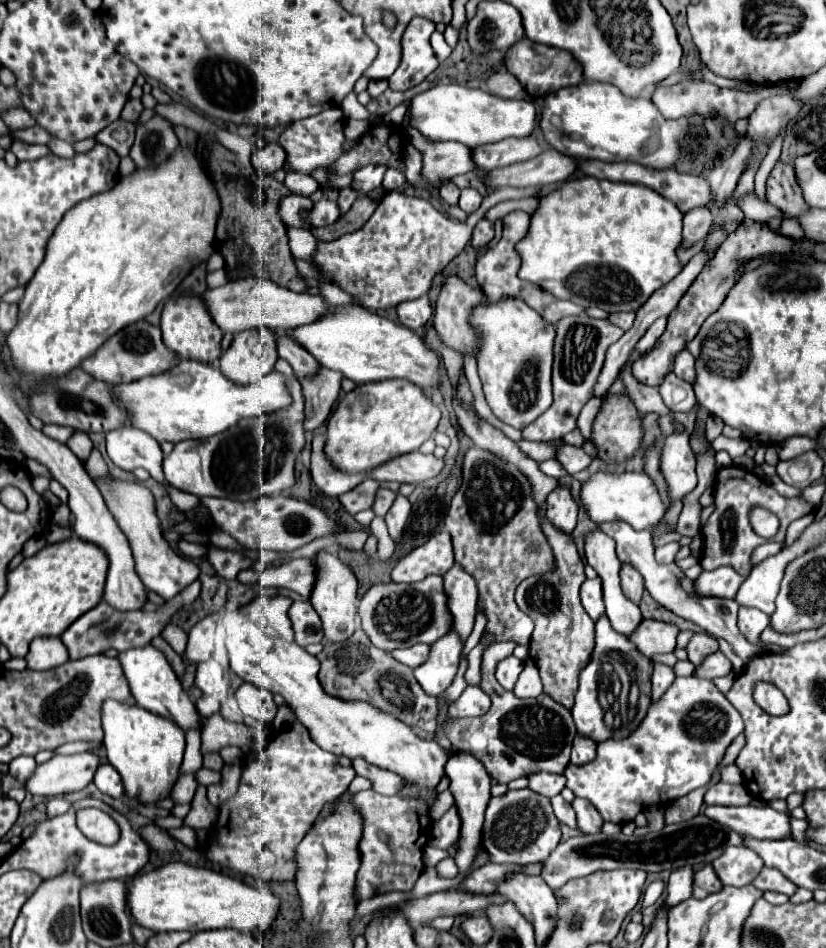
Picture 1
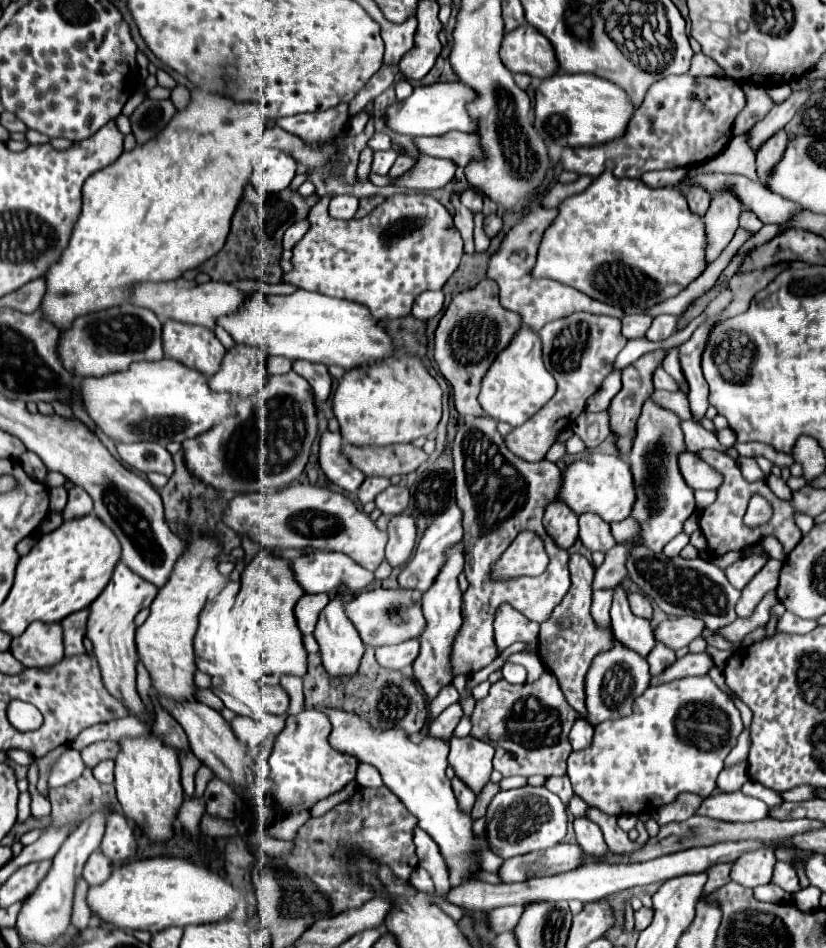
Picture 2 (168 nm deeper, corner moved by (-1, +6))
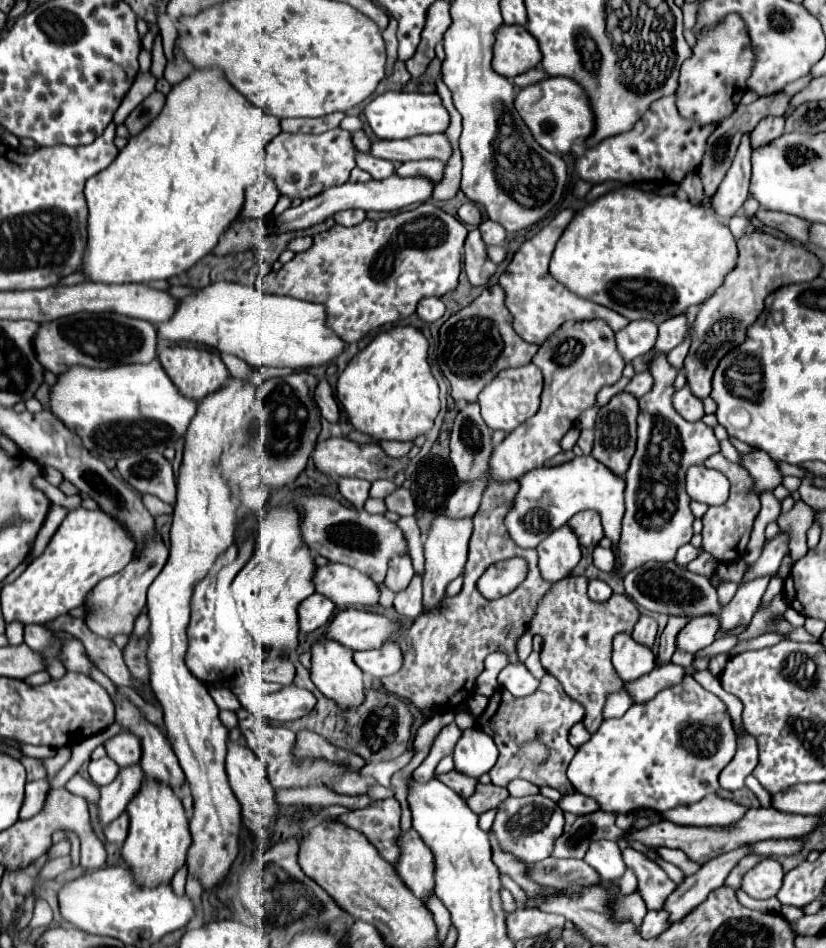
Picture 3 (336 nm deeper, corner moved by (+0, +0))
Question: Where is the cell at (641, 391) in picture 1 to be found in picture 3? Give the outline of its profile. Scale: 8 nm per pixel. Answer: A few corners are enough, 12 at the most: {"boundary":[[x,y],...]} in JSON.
{"boundary":[[689,386],[675,392],[673,406],[689,422],[703,418],[703,402]]}

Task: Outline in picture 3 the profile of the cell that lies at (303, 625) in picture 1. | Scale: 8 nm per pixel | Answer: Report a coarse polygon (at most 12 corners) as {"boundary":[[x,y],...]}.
{"boundary":[[313,594],[299,606],[301,632],[325,626],[335,604]]}

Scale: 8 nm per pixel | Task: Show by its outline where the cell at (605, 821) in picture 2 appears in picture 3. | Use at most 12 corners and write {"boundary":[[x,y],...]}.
{"boundary":[[631,846],[623,850],[637,874],[647,910],[663,910],[673,880]]}

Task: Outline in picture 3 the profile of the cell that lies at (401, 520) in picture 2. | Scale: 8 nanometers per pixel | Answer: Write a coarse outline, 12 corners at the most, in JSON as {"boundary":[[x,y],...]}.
{"boundary":[[411,558],[389,564],[385,586],[397,594],[413,578]]}

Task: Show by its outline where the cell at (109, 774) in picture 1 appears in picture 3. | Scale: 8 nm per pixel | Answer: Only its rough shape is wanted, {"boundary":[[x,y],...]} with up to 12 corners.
{"boundary":[[109,758],[91,760],[89,774],[97,786],[115,780],[119,766]]}

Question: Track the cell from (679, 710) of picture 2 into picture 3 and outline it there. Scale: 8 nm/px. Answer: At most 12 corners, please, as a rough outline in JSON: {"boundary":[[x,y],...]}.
{"boundary":[[693,676],[603,720],[567,778],[601,810],[693,804],[735,756]]}

